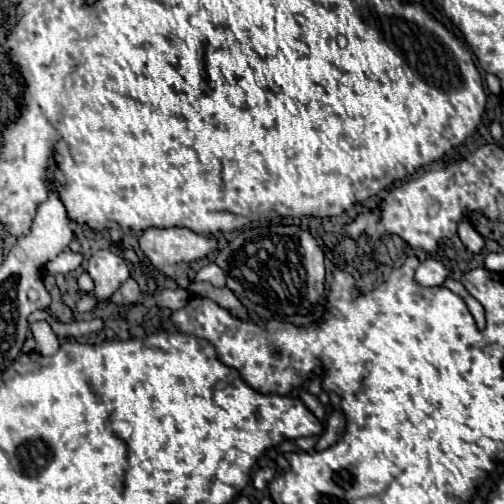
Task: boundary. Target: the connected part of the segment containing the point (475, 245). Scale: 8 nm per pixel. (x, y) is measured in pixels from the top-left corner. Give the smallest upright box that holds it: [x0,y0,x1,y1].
[459,218,483,254]

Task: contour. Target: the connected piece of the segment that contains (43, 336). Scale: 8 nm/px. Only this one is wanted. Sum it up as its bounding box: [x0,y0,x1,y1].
[31,320,59,354]

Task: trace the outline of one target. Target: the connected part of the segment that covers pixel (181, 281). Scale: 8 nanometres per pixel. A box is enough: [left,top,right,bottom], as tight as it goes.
[139,228,217,288]

